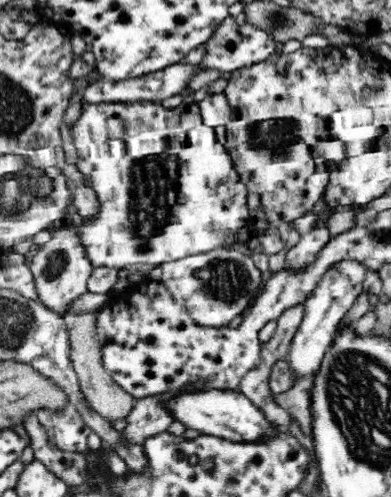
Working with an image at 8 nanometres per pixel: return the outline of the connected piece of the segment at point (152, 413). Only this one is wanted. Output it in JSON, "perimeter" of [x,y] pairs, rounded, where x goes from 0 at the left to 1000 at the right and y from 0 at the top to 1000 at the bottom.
{"perimeter":[[[494,765],[463,781],[422,785],[402,793],[368,797],[343,807],[340,821],[325,837],[327,857],[317,865],[320,879],[340,891],[361,891],[394,871],[432,863],[450,843],[440,827],[440,809],[460,797],[506,791],[522,785],[522,769]]]}

